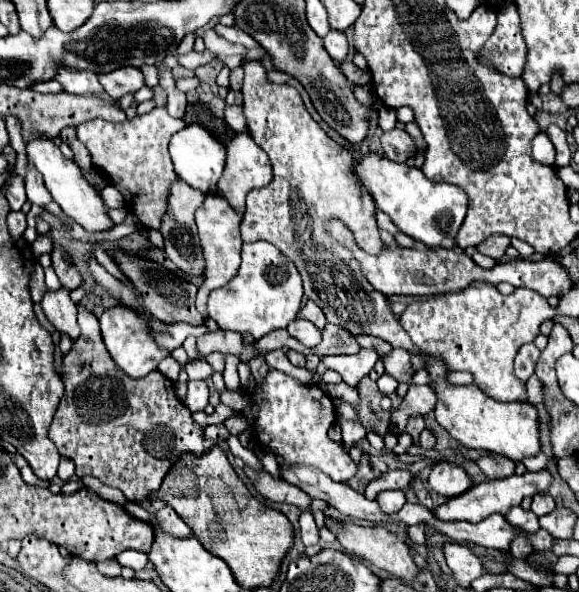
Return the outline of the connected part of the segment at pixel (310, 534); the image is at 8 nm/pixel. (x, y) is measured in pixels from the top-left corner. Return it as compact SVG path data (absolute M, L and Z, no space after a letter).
M301 513L299 525L301 525L301 539L303 539L305 547L315 545L319 541L319 527L317 527L313 515L311 513Z

